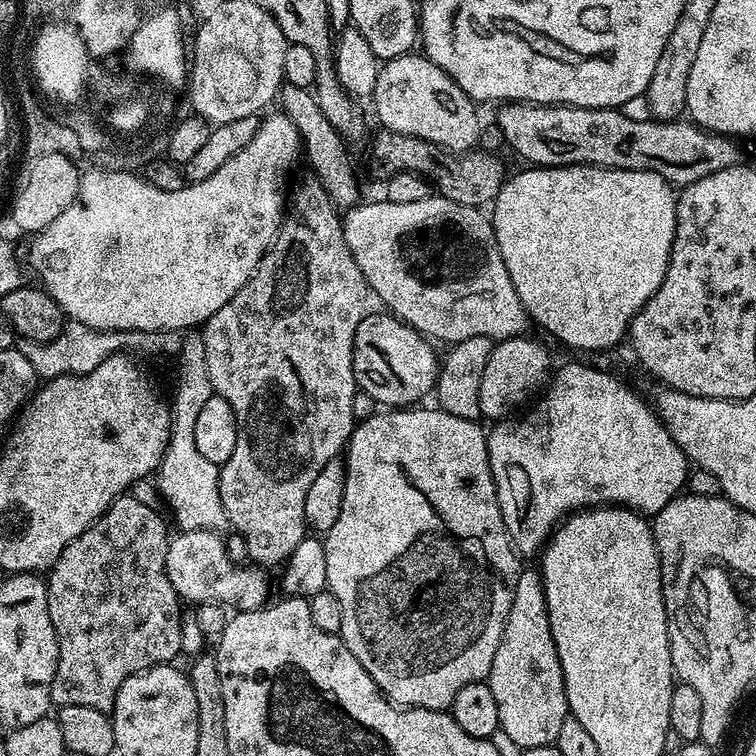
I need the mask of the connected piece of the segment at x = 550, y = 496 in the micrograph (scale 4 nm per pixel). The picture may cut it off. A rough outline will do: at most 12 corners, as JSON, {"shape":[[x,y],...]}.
{"shape":[[555,369],[487,433],[517,553],[573,512],[655,514],[689,458],[630,385]]}

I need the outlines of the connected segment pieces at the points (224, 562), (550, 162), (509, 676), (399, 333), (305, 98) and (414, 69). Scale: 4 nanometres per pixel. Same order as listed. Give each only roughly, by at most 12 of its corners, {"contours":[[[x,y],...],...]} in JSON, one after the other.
{"contours":[[[212,531],[177,533],[166,572],[185,602],[252,611],[268,580]],[[504,102],[529,165],[657,172],[673,186],[744,164],[688,118]],[[521,571],[486,682],[521,750],[570,713],[539,571]],[[399,316],[354,330],[356,387],[380,406],[436,387],[438,352]],[[284,84],[278,104],[335,207],[361,196],[344,137],[315,95]],[[423,54],[383,61],[387,131],[449,154],[478,145],[477,105]]]}

